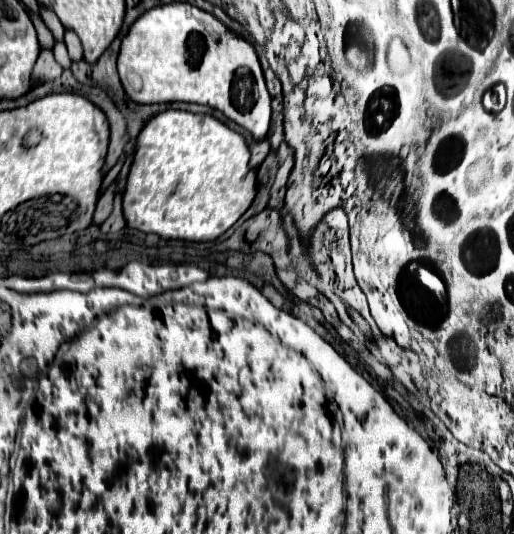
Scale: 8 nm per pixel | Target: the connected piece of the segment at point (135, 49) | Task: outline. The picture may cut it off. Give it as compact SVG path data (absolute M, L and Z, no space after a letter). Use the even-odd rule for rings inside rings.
M169 3L167 7L153 7L147 13L139 15L137 21L131 25L129 33L125 35L125 39L121 41L117 71L125 93L135 103L173 103L173 101L201 103L223 111L231 121L247 129L255 137L255 141L265 139L269 133L271 97L265 87L259 59L253 53L253 45L247 43L243 37L231 33L213 15L189 3ZM203 25L209 25L211 31L207 31ZM237 71L239 71L239 81L235 81Z

